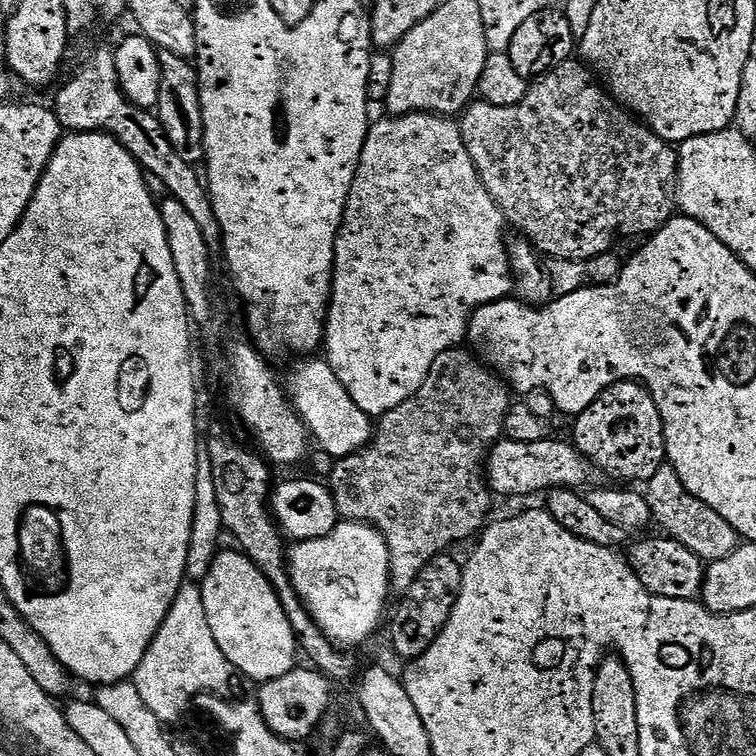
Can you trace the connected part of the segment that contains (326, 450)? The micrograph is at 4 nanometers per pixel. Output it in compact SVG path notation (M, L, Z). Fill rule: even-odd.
M300 358L292 368L292 378L286 382L290 399L296 406L304 425L308 428L311 439L320 443L319 451L323 455L333 458L349 456L365 448L372 441L374 435L373 417L367 416L346 394L346 386L338 382L338 374L328 364L327 359L312 360L316 358Z

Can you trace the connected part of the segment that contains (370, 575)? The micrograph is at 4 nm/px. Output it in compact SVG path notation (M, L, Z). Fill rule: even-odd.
M341 522L330 534L326 534L326 538L293 543L287 553L287 571L291 573L299 597L333 644L360 644L375 634L384 616L384 603L390 593L388 543L377 528L363 522Z

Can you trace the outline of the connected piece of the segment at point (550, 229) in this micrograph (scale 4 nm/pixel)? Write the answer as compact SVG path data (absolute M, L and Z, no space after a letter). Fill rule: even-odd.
M573 58L562 62L551 72L539 77L529 87L526 98L518 102L518 106L490 106L490 102L477 99L464 109L458 123L462 138L466 142L466 150L486 186L488 195L494 198L494 202L502 210L505 221L511 227L513 224L520 231L517 233L528 240L538 252L545 257L552 256L553 261L582 260L587 262L593 260L598 254L613 251L617 247L616 239L619 236L647 238L657 232L667 220L677 215L677 188L680 185L680 157L677 149L658 134L654 134L643 120L617 104L607 87L594 75L591 67L579 59Z

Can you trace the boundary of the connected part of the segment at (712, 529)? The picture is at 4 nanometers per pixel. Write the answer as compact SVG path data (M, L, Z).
M665 462L658 470L654 470L654 478L650 478L646 482L646 495L653 521L656 524L660 523L665 528L661 529L671 539L682 542L682 546L686 546L686 550L694 550L694 554L699 560L711 562L726 558L741 543L741 536L736 533L734 526L730 526L730 522L726 522L726 518L722 518L722 514L718 514L718 510L712 510L710 506L706 506L706 502L702 502L694 494L690 494L690 490L684 485L682 478L678 478L672 464Z

